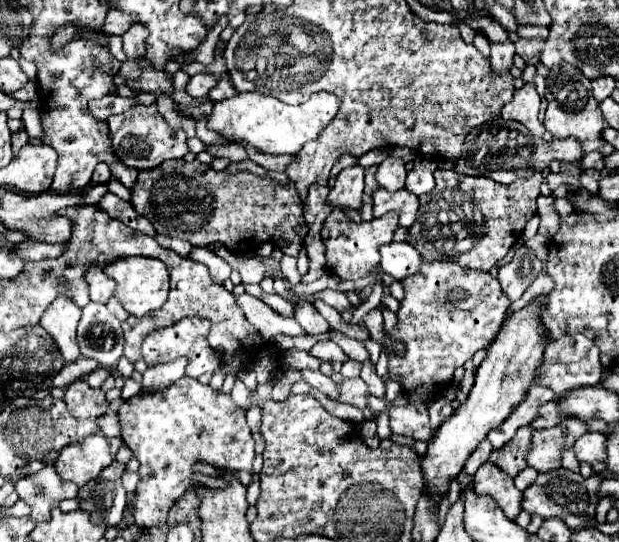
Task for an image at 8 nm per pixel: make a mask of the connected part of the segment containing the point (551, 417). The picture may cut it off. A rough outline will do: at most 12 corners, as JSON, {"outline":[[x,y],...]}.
{"outline":[[557,401],[539,407],[533,429],[553,427],[565,417],[559,415]]}

